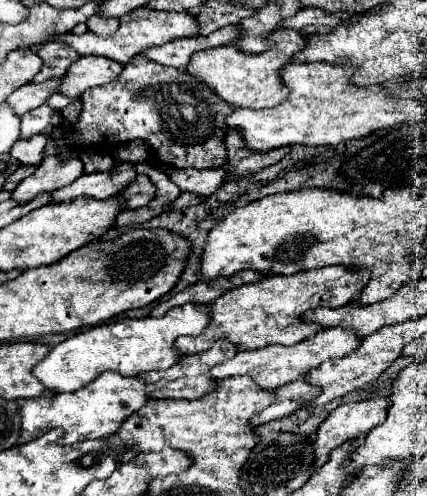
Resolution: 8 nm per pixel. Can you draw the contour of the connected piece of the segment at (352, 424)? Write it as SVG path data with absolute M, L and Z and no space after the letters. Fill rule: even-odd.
M387 397L345 403L337 407L317 429L317 439L313 445L315 467L321 467L329 453L347 441L365 437L373 427L381 425L387 417L389 401Z

